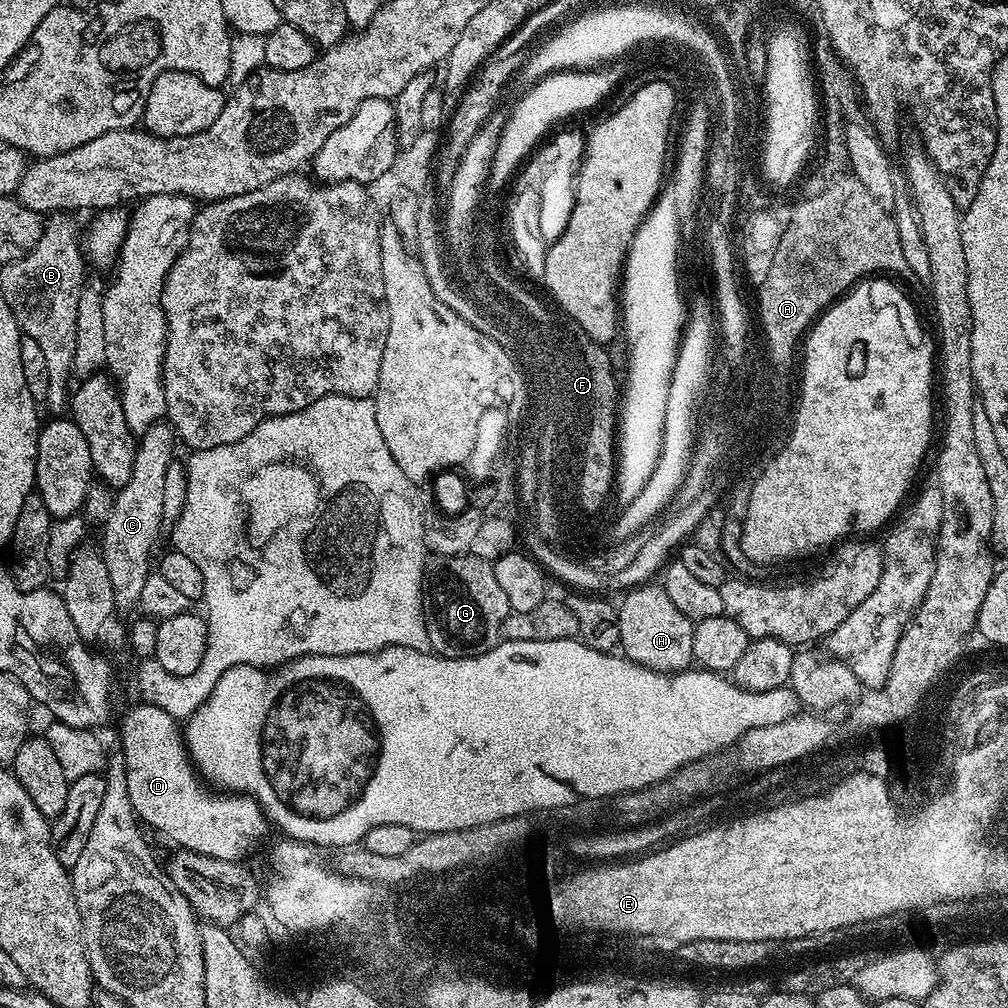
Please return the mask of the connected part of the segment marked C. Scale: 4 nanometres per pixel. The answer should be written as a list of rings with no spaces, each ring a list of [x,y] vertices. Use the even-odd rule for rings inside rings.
[[[165,421],[152,425],[139,437],[130,481],[115,493],[116,498],[104,526],[100,553],[119,613],[139,605],[146,578],[150,575],[150,554],[164,524],[161,518],[163,479],[174,458],[174,439],[175,433]]]

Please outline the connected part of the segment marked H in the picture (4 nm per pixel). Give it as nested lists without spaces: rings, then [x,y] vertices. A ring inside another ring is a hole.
[[[659,583],[641,584],[623,593],[624,601],[619,601],[620,643],[627,659],[641,664],[655,672],[683,672],[693,663],[692,630],[693,621],[686,618],[674,607],[674,602],[666,595]]]

